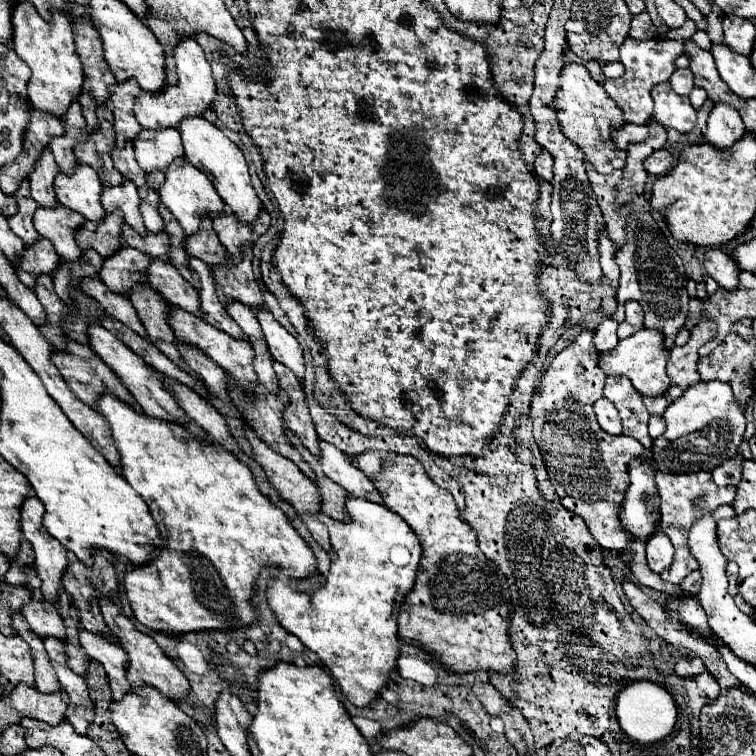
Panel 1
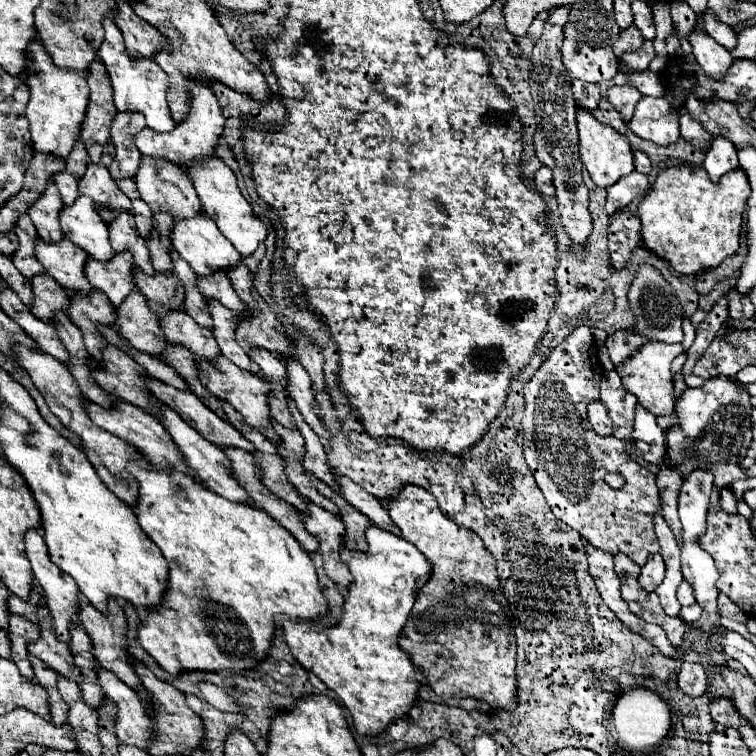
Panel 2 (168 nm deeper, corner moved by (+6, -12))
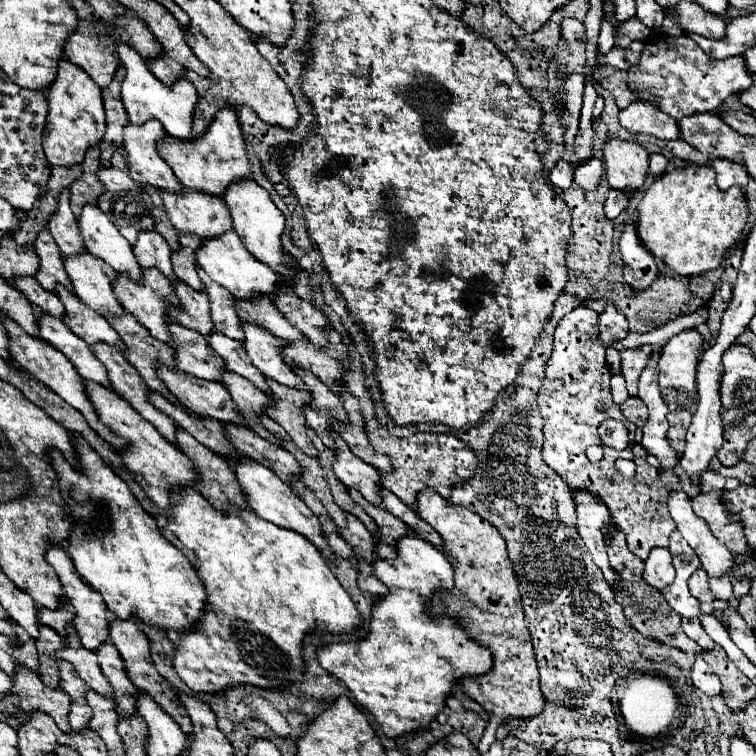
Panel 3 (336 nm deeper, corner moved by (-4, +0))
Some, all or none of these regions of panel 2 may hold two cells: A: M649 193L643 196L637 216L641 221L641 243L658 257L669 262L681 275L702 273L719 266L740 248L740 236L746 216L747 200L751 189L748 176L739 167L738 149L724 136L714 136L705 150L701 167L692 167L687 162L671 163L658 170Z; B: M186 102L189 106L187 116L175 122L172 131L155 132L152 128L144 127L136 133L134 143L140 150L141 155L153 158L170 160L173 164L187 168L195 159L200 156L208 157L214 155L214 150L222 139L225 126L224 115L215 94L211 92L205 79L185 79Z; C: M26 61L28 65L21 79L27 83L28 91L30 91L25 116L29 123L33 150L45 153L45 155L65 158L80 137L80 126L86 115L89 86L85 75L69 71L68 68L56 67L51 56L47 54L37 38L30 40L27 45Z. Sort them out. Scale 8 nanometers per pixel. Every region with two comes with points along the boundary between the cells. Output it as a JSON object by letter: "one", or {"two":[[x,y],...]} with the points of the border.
{"A":{"two":[[702,165],[713,182],[718,181],[727,171],[739,167]]},"B":"one","C":"one"}

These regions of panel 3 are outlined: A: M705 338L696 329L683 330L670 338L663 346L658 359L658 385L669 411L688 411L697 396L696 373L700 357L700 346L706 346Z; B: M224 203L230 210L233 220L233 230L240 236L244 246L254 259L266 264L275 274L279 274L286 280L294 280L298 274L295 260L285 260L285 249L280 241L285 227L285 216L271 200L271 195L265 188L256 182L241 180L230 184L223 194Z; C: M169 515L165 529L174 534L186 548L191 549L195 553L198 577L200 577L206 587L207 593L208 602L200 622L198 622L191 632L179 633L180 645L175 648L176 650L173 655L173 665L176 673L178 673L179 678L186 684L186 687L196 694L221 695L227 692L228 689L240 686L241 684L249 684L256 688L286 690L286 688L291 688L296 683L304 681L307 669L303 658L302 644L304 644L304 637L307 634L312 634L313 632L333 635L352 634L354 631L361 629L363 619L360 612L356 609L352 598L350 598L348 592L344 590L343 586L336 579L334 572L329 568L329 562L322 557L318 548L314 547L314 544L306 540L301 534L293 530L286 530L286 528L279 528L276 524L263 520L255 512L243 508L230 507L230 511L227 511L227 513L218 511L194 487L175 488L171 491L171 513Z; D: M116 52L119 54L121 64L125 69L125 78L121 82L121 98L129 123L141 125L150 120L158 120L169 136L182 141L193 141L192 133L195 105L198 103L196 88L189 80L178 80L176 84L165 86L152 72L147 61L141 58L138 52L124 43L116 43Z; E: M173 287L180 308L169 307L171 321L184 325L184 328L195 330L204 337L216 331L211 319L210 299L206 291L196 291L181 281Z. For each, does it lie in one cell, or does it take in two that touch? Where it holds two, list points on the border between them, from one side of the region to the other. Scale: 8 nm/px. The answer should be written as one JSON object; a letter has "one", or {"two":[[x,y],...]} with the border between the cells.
{"A":"one","B":"one","C":"one","D":"one","E":"one"}

